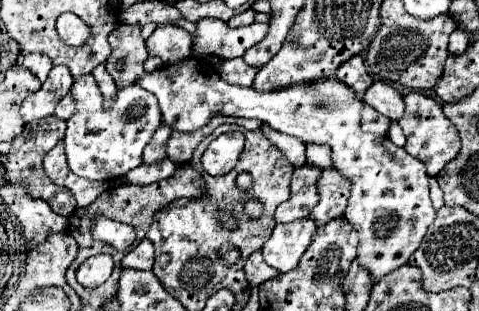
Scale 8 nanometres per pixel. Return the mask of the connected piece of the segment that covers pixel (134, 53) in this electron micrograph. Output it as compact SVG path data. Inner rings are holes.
M119 25L117 29L111 31L109 45L111 45L111 55L105 67L107 67L107 73L113 77L115 85L129 87L137 83L145 75L143 63L147 59L147 49L141 37L141 27L139 25ZM119 59L125 61L121 71L115 69L115 61Z

